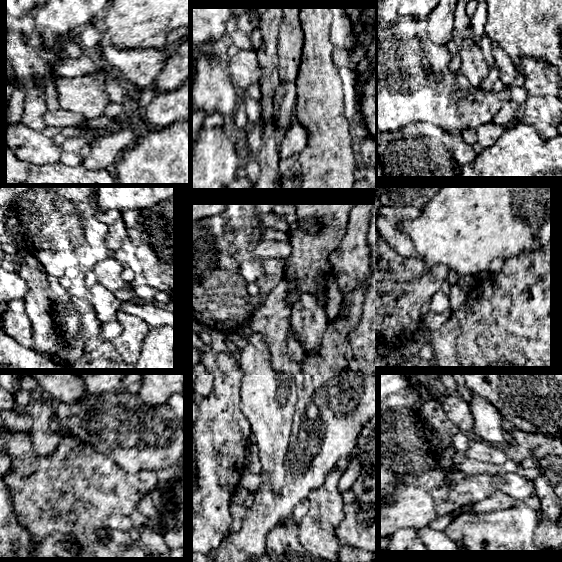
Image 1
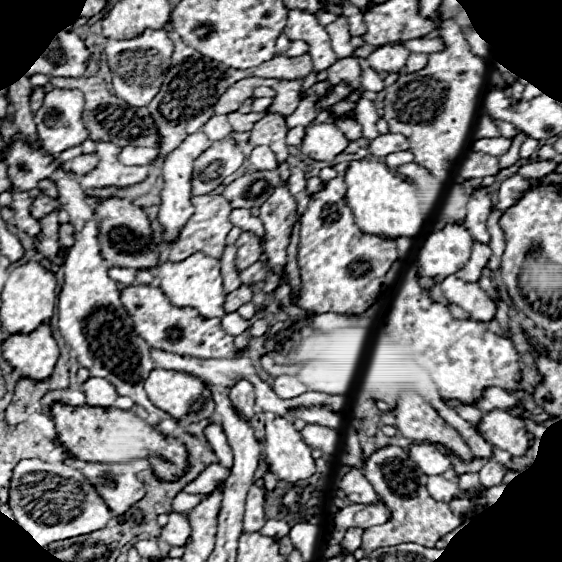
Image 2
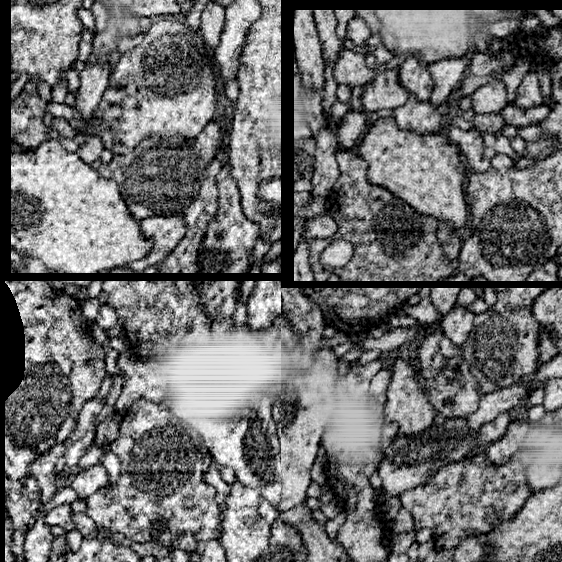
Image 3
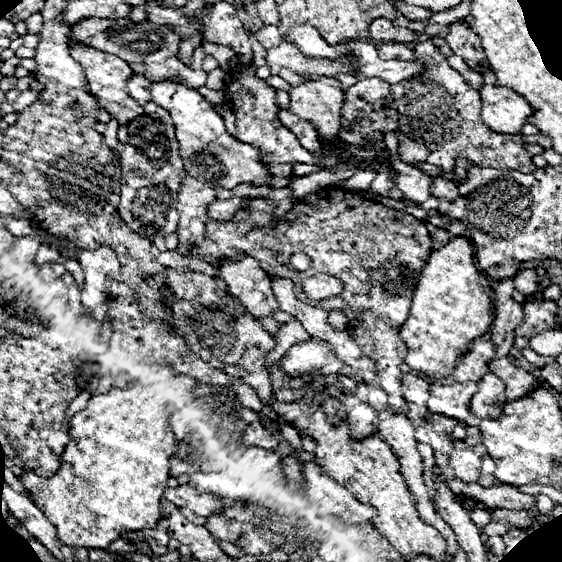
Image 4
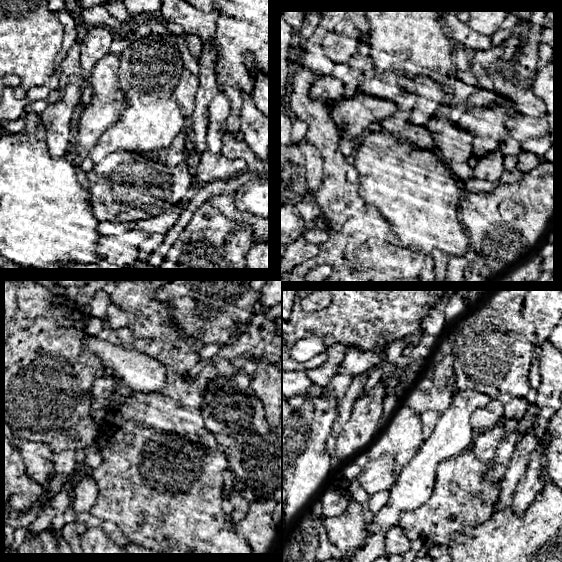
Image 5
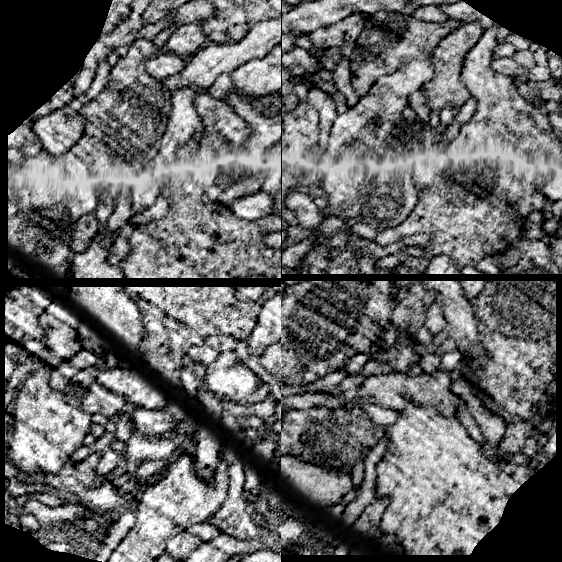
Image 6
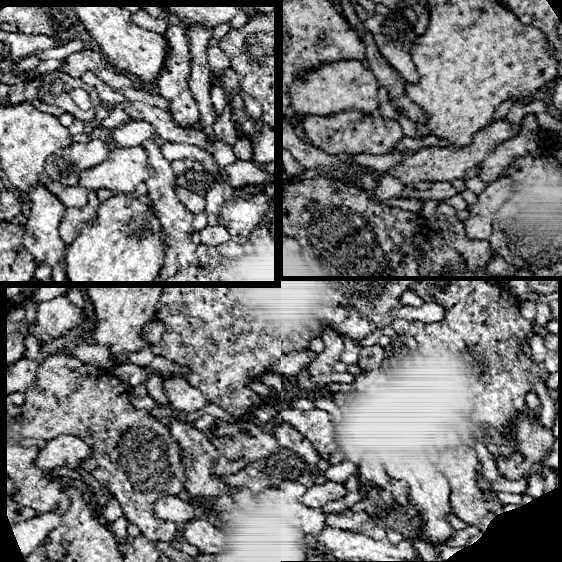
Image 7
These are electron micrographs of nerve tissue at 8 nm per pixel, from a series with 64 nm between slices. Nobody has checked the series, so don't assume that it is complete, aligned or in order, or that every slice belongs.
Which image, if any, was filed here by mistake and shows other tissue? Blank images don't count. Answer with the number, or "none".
2

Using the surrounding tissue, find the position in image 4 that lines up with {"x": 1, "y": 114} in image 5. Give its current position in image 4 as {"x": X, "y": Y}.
{"x": 138, "y": 561}

